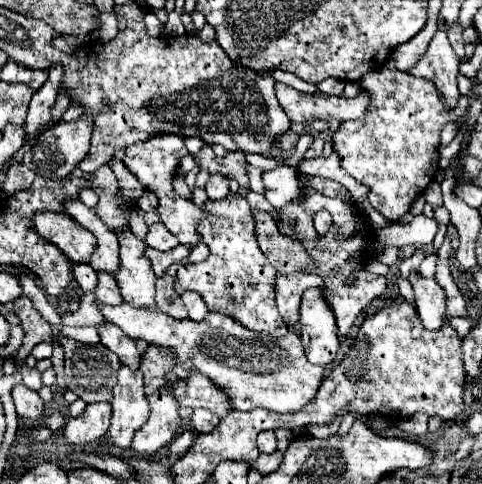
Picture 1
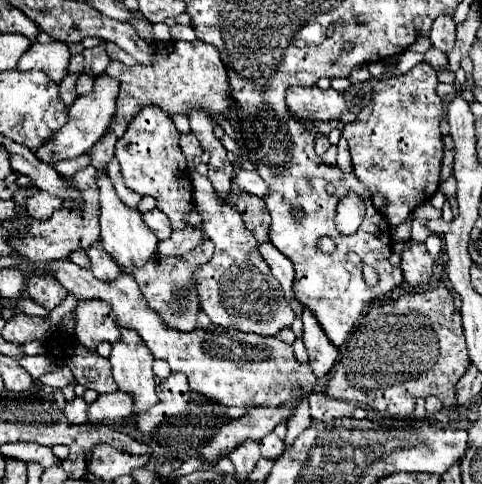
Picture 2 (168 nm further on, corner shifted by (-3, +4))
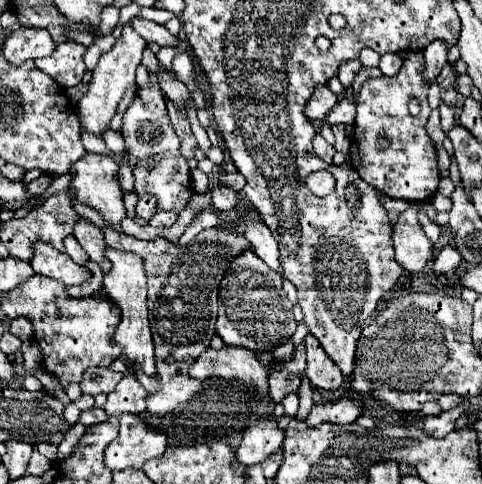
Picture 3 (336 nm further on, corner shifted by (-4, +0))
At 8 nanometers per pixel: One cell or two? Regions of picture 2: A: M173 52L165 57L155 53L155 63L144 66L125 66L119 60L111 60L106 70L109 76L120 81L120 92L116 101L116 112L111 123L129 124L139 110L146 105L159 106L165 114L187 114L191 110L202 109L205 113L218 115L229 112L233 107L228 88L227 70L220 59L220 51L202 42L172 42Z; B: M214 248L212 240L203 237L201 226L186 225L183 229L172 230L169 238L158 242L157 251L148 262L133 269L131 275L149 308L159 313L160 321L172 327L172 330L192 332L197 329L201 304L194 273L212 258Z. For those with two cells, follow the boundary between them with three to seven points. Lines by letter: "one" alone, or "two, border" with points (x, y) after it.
A: one
B: two, border (203, 237), (192, 249), (179, 256), (165, 256), (156, 252)

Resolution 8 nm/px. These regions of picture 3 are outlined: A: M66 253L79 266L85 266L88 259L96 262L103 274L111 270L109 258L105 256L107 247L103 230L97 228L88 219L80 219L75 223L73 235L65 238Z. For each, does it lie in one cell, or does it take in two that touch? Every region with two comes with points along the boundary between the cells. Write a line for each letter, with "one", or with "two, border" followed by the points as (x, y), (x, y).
A: two, border (73, 234), (73, 237), (88, 258)

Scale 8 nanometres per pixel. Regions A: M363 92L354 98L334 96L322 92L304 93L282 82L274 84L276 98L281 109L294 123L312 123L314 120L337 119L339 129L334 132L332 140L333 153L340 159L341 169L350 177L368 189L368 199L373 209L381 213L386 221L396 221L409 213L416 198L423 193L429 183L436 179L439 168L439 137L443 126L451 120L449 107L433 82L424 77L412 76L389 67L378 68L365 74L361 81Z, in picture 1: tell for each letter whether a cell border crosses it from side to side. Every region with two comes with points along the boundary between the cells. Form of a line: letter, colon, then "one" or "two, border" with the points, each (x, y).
A: two, border (363, 89), (370, 95), (367, 109), (360, 118), (341, 122)

